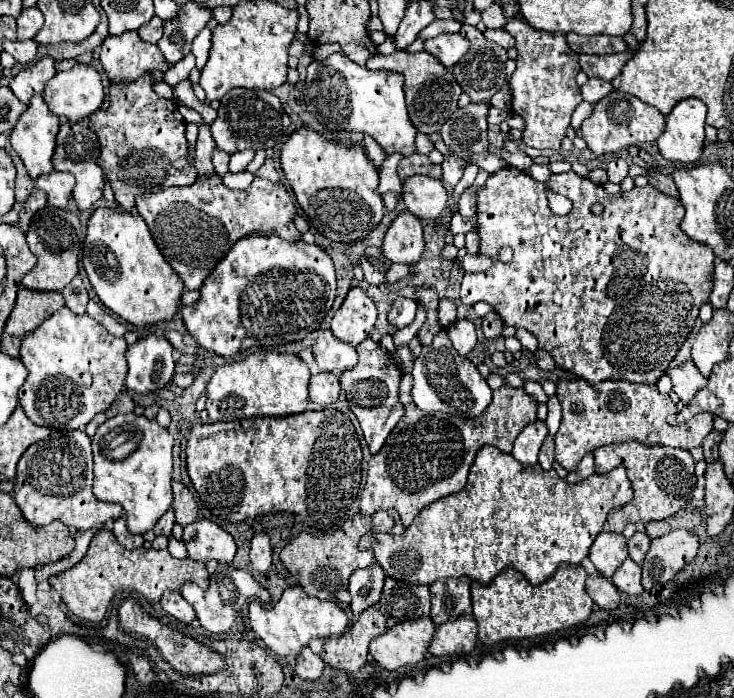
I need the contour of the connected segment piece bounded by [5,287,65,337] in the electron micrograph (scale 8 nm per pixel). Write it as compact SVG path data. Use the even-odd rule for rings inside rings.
M21 287L19 299L15 303L15 311L7 321L5 333L15 337L25 337L33 333L49 315L65 305L61 293L45 293L45 291L27 291Z

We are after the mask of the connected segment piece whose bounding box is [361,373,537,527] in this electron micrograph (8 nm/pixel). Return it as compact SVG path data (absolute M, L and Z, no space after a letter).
M405 373L401 379L399 401L405 407L405 415L389 435L383 451L373 455L369 461L367 483L361 493L361 511L373 515L381 509L395 509L405 527L411 525L423 507L465 487L469 467L483 445L493 445L501 453L511 453L513 441L523 427L537 419L537 401L527 395L525 389L515 389L509 385L493 391L491 407L487 407L487 411L475 419L455 419L443 413L419 411L415 403L411 403L409 373Z

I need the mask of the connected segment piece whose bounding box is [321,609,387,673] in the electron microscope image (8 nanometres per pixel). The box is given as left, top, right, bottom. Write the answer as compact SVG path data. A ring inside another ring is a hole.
M367 609L347 633L341 637L325 639L321 657L333 669L357 673L367 663L371 639L383 635L385 631L385 615L377 609Z

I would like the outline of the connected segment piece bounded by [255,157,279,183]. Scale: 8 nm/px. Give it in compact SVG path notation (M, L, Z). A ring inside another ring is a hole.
M267 157L265 159L265 163L261 165L261 169L255 173L257 177L265 177L265 179L269 179L269 181L279 181L279 175L277 175L277 171L275 171L275 167L273 167L273 159L271 157Z

